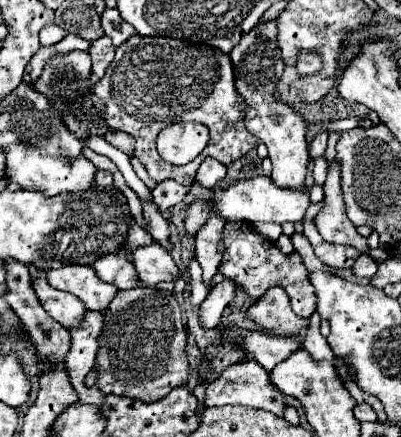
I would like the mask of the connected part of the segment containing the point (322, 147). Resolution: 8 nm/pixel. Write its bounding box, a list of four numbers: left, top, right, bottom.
[310,132,328,160]

